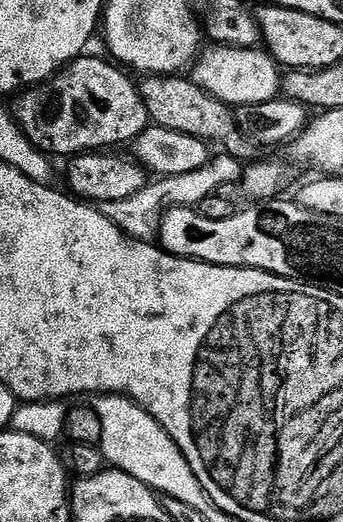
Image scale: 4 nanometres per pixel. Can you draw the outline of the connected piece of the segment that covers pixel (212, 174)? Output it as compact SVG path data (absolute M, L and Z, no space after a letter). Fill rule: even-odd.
M221 152L213 156L207 165L190 174L174 175L153 180L145 189L138 191L138 195L130 195L130 199L114 199L99 202L98 208L117 225L128 237L149 243L157 240L160 231L160 218L170 209L181 207L199 207L208 197L217 196L223 185L232 185L243 178L245 166L241 158L231 157L229 153Z

